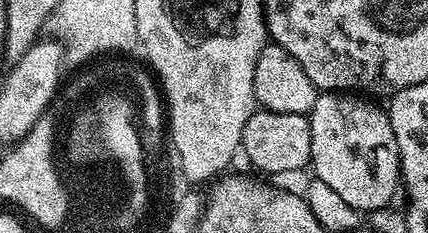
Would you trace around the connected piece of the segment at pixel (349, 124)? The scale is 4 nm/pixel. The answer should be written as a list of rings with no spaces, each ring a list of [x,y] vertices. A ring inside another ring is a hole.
[[[321,91],[319,95],[317,95],[316,101],[314,102],[314,106],[312,107],[311,112],[307,113],[308,121],[310,122],[310,150],[312,151],[312,163],[310,165],[311,171],[316,171],[316,176],[318,179],[321,180],[322,183],[325,184],[326,187],[329,188],[330,191],[333,192],[334,195],[337,196],[338,199],[341,200],[342,203],[345,204],[348,208],[357,208],[360,212],[376,212],[379,208],[384,208],[387,206],[388,203],[391,202],[392,199],[395,198],[396,192],[398,196],[398,189],[401,187],[402,181],[400,179],[400,155],[398,154],[398,142],[394,142],[394,126],[390,126],[390,118],[388,117],[387,111],[383,107],[380,108],[378,105],[379,103],[373,102],[371,99],[365,98],[363,95],[360,94],[341,94],[338,92],[326,92]]]

